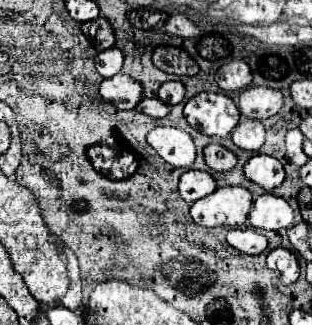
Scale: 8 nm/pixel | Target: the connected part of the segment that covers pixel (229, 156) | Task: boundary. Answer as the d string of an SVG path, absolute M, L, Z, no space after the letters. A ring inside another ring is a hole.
M207 144L203 154L207 166L215 172L229 172L237 164L237 156L221 144Z

